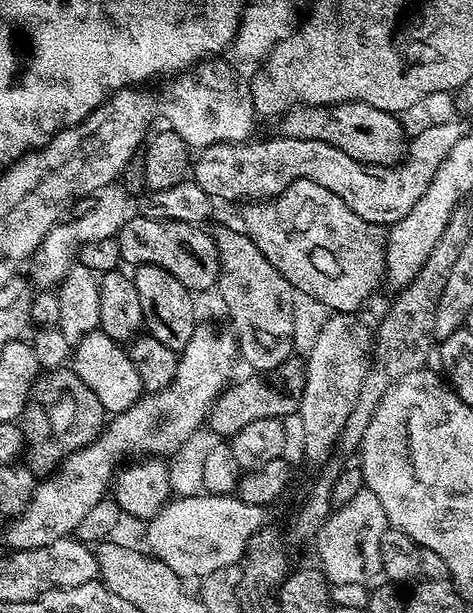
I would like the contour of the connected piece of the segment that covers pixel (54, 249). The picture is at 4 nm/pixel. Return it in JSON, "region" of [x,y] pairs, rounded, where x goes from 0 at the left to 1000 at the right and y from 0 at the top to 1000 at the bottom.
{"region":[[[254,297],[228,300],[205,313],[195,334],[171,349],[163,359],[137,357],[118,364],[93,385],[93,392],[78,401],[57,426],[57,455],[78,471],[110,473],[127,465],[131,454],[142,447],[163,423],[169,403],[182,395],[216,395],[216,388],[243,388],[275,351],[271,341],[271,313]]]}

